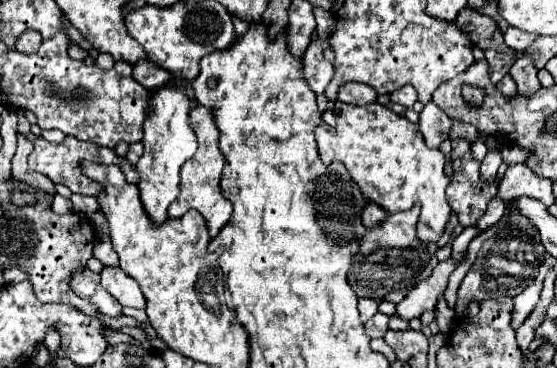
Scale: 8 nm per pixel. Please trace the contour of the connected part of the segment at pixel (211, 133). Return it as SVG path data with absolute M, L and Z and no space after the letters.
M196 105L192 109L190 117L192 117L194 133L198 137L198 151L194 153L192 159L188 159L182 165L182 171L180 171L180 195L176 199L176 205L170 205L168 215L170 217L180 217L188 209L196 209L208 221L210 237L216 237L218 231L230 219L230 213L232 213L232 205L222 195L222 189L220 189L220 177L222 177L222 169L224 169L224 155L222 155L222 151L218 147L220 131L218 131L218 127L214 123L214 113L204 105Z

